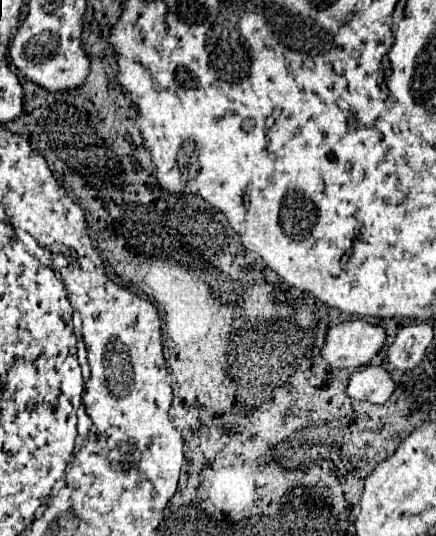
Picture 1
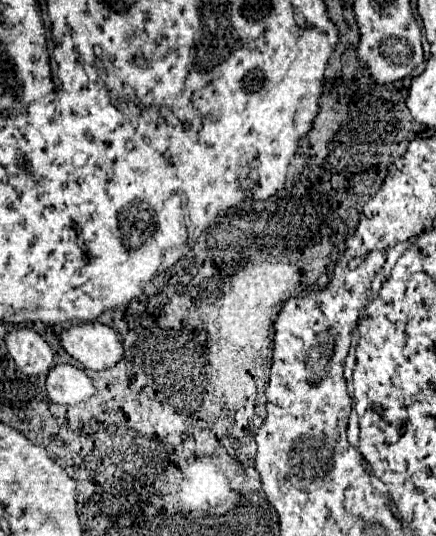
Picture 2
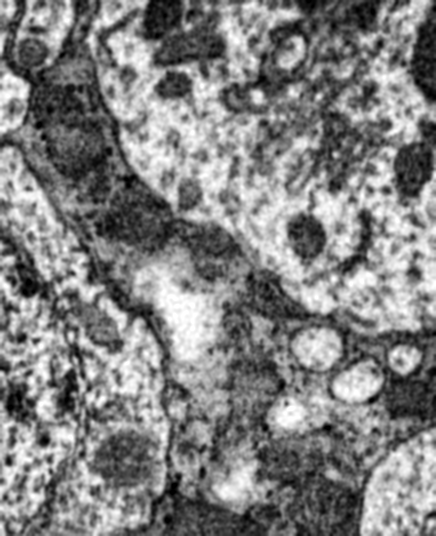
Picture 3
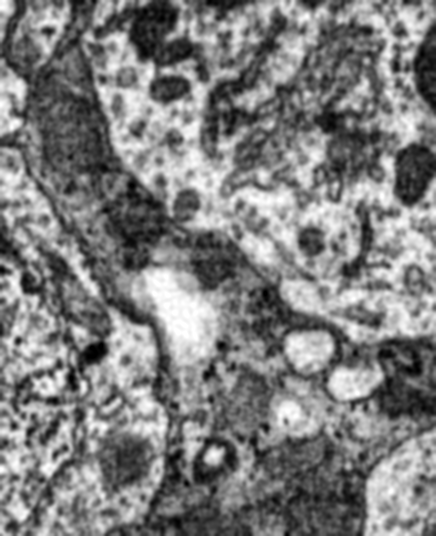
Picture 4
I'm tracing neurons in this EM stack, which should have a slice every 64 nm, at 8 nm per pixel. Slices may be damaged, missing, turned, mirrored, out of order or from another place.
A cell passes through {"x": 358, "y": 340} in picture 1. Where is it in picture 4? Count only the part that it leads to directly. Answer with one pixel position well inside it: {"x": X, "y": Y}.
{"x": 309, "y": 351}

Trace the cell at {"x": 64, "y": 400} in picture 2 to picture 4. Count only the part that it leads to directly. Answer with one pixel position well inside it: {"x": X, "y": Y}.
{"x": 356, "y": 379}

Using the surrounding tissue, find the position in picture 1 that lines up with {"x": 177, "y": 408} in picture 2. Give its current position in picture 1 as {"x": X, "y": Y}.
{"x": 258, "y": 408}

